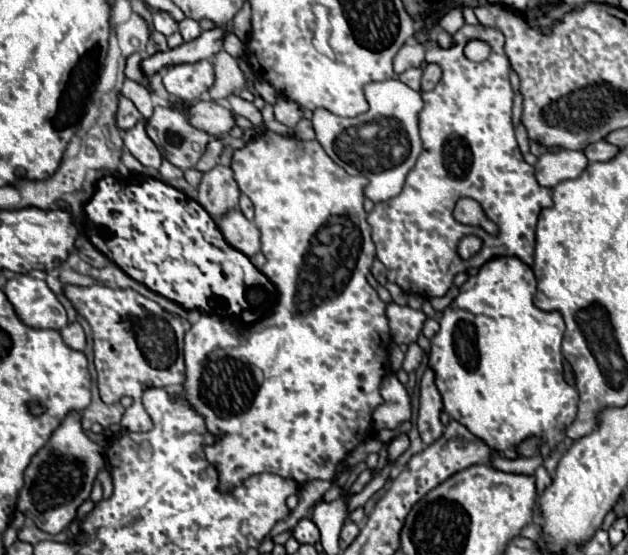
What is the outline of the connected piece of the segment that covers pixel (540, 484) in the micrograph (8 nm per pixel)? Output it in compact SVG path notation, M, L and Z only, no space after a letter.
M539 466L535 470L535 486L537 486L537 494L543 494L543 490L551 484L551 476L547 474L547 470L543 466Z

